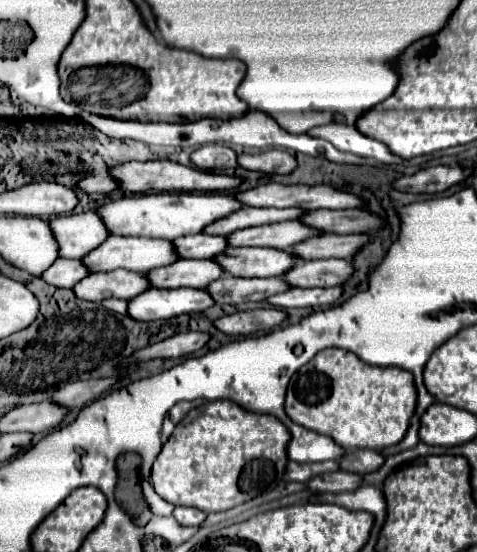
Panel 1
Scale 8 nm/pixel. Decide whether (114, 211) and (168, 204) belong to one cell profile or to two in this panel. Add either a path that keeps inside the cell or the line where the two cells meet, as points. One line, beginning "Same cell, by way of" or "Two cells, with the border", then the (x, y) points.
Same cell, by way of (142, 205)

